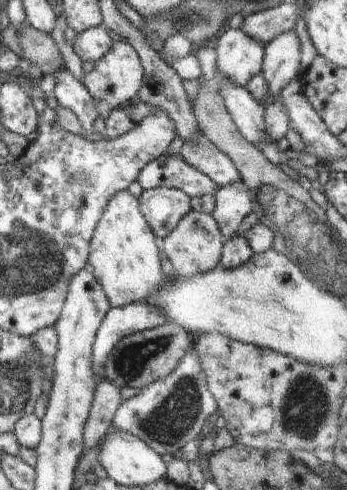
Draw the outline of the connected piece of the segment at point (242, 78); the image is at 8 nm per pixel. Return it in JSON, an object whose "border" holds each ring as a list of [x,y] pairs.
{"border":[[[240,29],[221,31],[217,48],[216,71],[233,85],[246,85],[262,71],[265,44],[251,40]]]}

